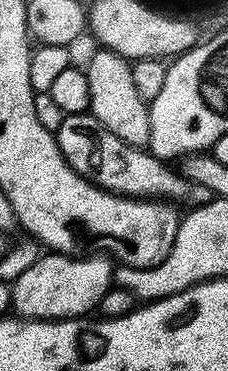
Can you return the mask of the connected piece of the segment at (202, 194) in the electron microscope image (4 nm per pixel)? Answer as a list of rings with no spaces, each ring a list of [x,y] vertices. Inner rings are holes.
[[[85,114],[81,120],[81,156],[69,156],[69,164],[85,180],[91,180],[98,188],[106,188],[119,196],[134,198],[160,198],[170,202],[186,200],[189,206],[208,204],[211,193],[203,186],[183,179],[166,161],[157,159],[145,148],[115,138],[92,114]]]

